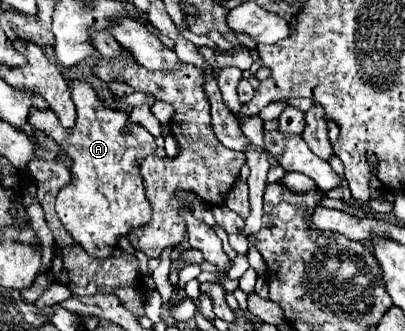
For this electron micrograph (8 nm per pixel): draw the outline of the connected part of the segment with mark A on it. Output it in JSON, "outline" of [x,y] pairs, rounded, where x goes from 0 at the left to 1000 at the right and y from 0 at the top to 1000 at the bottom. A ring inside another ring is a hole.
{"outline":[[[178,236],[168,248],[173,248],[173,278],[178,278],[178,296],[188,302],[188,332],[193,332],[193,363],[188,363],[183,387],[158,387],[148,375],[143,350],[123,326],[119,332],[79,326],[69,369],[84,387],[119,399],[119,411],[128,411],[158,447],[158,459],[168,459],[168,471],[178,471],[178,483],[183,483],[183,495],[173,508],[178,550],[168,562],[158,562],[138,598],[138,640],[148,653],[148,671],[173,701],[173,713],[222,773],[262,779],[277,767],[277,749],[291,737],[296,713],[316,707],[316,695],[326,695],[326,689],[356,683],[370,665],[375,622],[360,592],[356,538],[346,532],[346,489],[356,483],[356,471],[370,471],[385,459],[385,429],[380,429],[380,411],[356,381],[316,363],[316,338],[267,326],[257,314],[257,302],[247,302],[247,290],[237,284],[227,254],[188,242],[188,236]]]}

